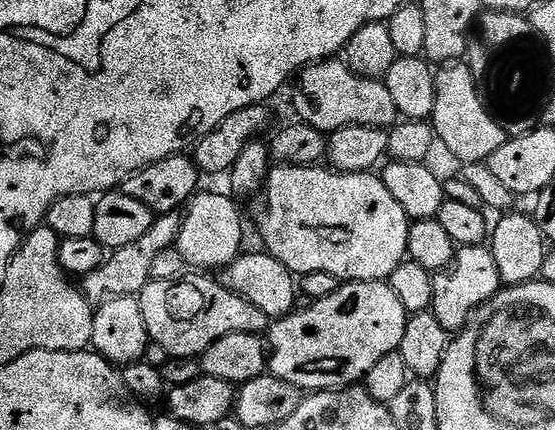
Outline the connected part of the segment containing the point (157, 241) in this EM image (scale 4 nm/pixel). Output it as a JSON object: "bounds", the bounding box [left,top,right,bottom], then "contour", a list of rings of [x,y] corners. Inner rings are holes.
{"bounds":[80,210,182,305],"contour":[[[181,210],[155,215],[151,227],[137,241],[132,241],[132,245],[124,245],[120,249],[110,251],[100,265],[100,269],[88,273],[81,280],[80,287],[86,300],[92,305],[101,305],[120,297],[132,299],[141,296],[142,290],[151,283],[155,258],[164,250],[177,244],[182,216]]]}

